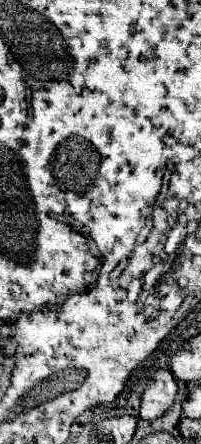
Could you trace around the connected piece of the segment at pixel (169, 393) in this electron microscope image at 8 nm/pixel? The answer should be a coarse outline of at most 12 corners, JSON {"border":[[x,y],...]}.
{"border":[[169,370],[147,382],[143,420],[163,416],[175,402],[177,382]]}

